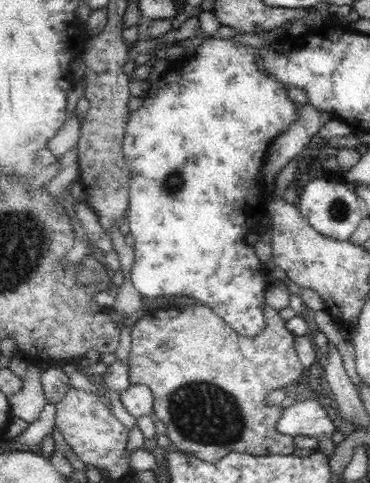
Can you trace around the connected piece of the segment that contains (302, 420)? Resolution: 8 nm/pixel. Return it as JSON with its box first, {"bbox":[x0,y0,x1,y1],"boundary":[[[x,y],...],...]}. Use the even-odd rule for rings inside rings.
{"bbox":[276,395,335,455],"boundary":[[[311,395],[299,397],[297,401],[282,411],[276,422],[276,433],[295,436],[310,436],[319,440],[319,450],[330,455],[335,445],[332,443],[334,424],[324,411],[320,401]]]}

